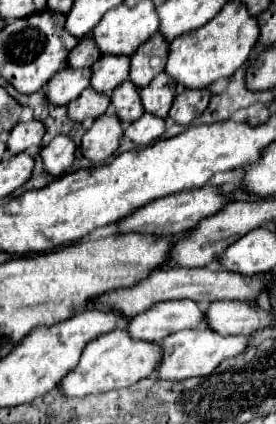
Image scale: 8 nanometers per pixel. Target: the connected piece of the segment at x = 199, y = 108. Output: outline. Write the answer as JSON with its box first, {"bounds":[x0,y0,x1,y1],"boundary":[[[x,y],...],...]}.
{"bounds":[168,89,210,127],"boundary":[[[204,89],[204,91],[180,91],[176,93],[174,101],[172,101],[172,107],[168,111],[168,117],[174,119],[178,125],[182,127],[188,127],[192,119],[196,119],[206,107],[208,107],[208,101],[210,101],[210,93]]]}

